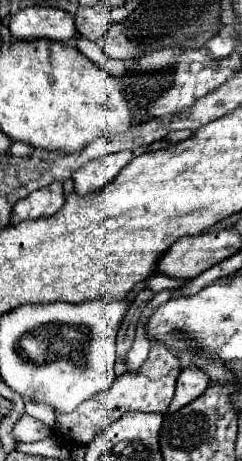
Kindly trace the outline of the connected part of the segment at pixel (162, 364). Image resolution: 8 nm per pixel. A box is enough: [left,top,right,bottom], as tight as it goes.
[55,345,181,445]

